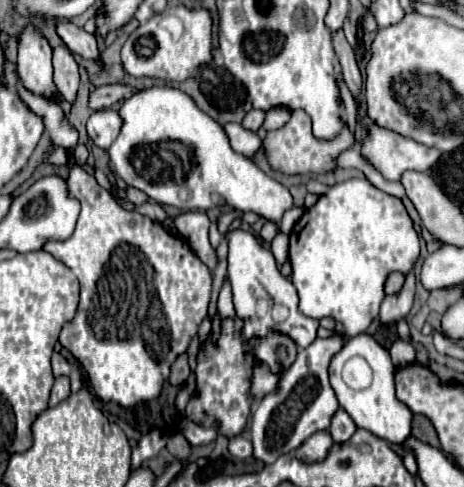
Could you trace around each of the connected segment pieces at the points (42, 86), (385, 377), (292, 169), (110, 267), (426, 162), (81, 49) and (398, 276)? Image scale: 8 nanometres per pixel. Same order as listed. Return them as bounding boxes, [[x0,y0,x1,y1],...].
[[19,24,55,96],[329,334,413,444],[263,110,355,174],[43,166,213,408],[361,118,441,180],[57,20,99,60],[385,272,405,294]]

